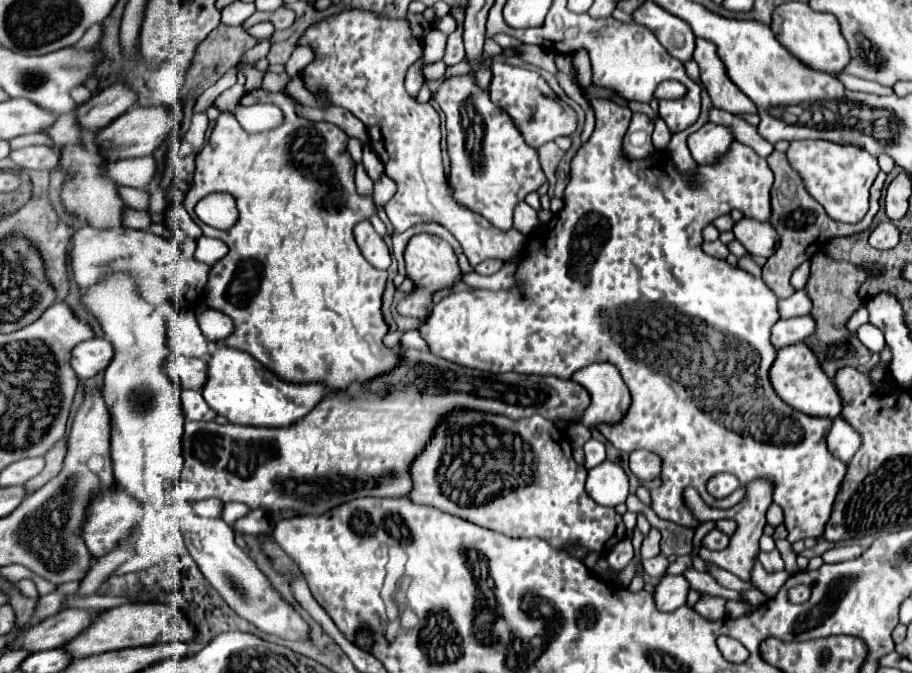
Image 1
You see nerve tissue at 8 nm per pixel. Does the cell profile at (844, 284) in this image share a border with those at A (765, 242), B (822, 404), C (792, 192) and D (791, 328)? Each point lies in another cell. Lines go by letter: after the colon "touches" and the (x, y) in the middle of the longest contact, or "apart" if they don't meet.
A: apart
B: touches (818, 360)
C: touches (816, 253)
D: touches (814, 327)

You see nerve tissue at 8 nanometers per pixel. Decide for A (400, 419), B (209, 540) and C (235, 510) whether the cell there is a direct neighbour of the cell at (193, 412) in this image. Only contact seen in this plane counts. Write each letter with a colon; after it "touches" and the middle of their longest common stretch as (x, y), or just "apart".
A: touches (200, 420)
B: apart
C: apart

